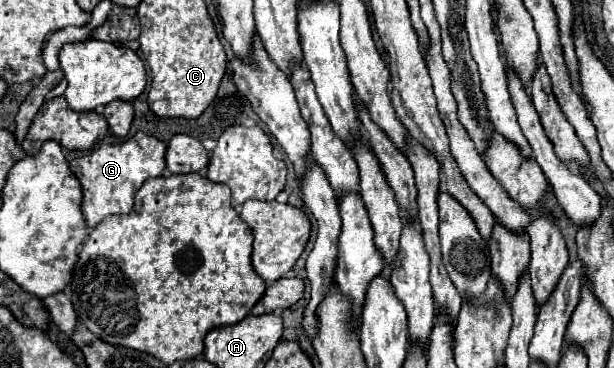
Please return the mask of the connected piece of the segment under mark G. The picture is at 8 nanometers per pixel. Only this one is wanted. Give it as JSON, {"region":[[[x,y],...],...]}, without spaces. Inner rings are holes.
{"region":[[[139,131],[131,139],[125,139],[115,145],[113,143],[101,145],[81,157],[71,159],[69,167],[83,187],[81,211],[85,215],[87,227],[95,227],[99,221],[103,221],[109,215],[129,213],[133,207],[133,197],[143,185],[143,181],[163,175],[165,149],[167,149],[165,143]]]}

